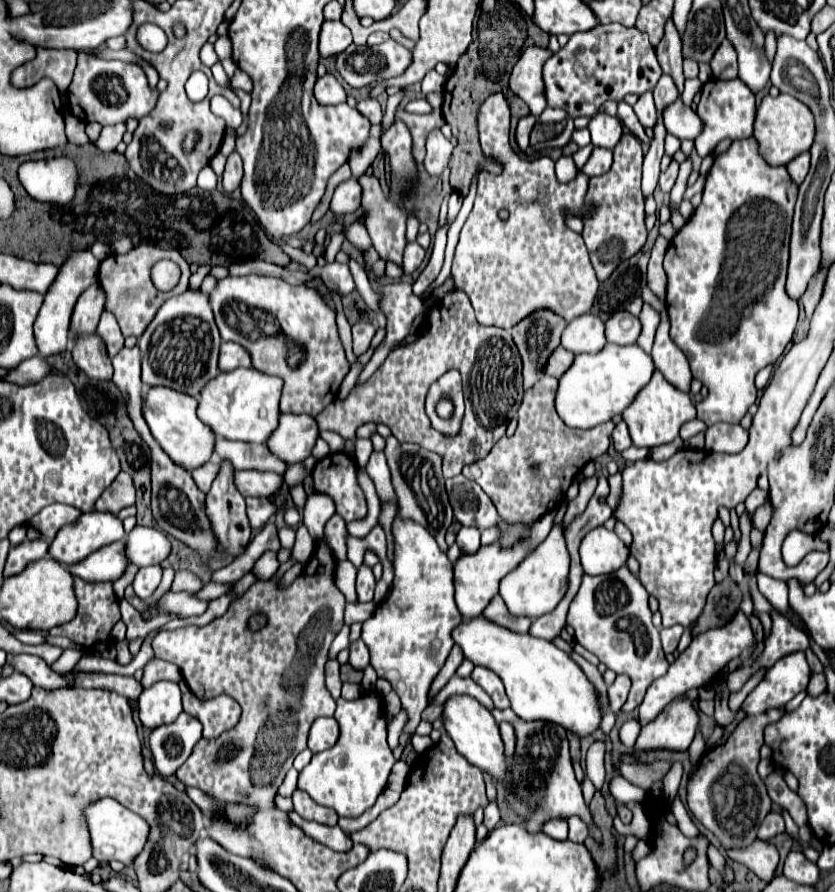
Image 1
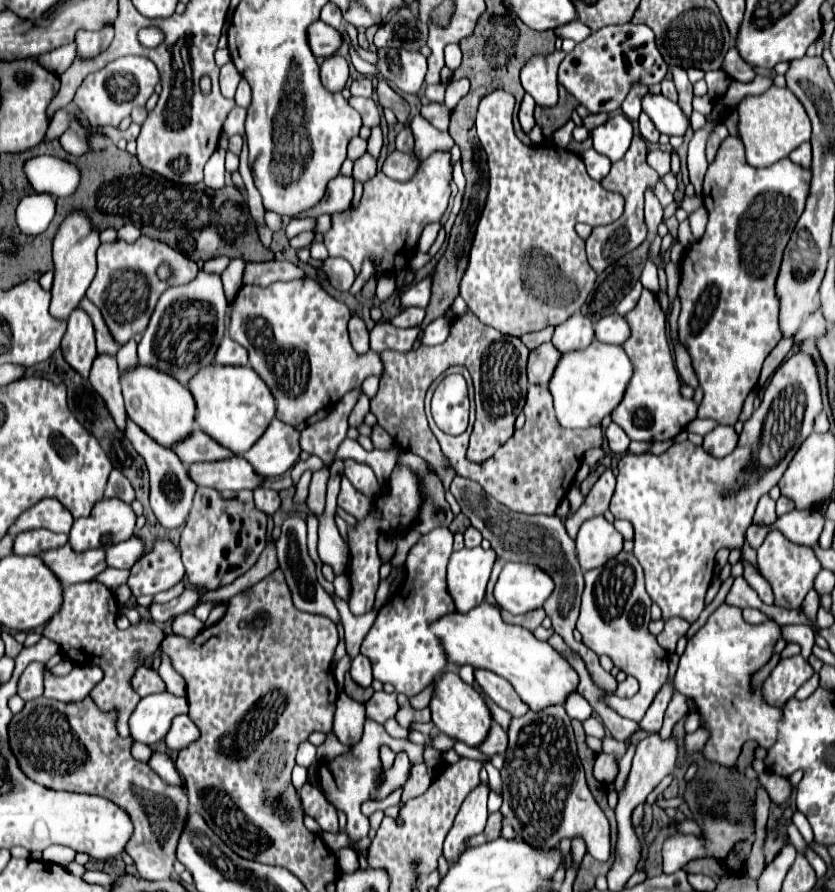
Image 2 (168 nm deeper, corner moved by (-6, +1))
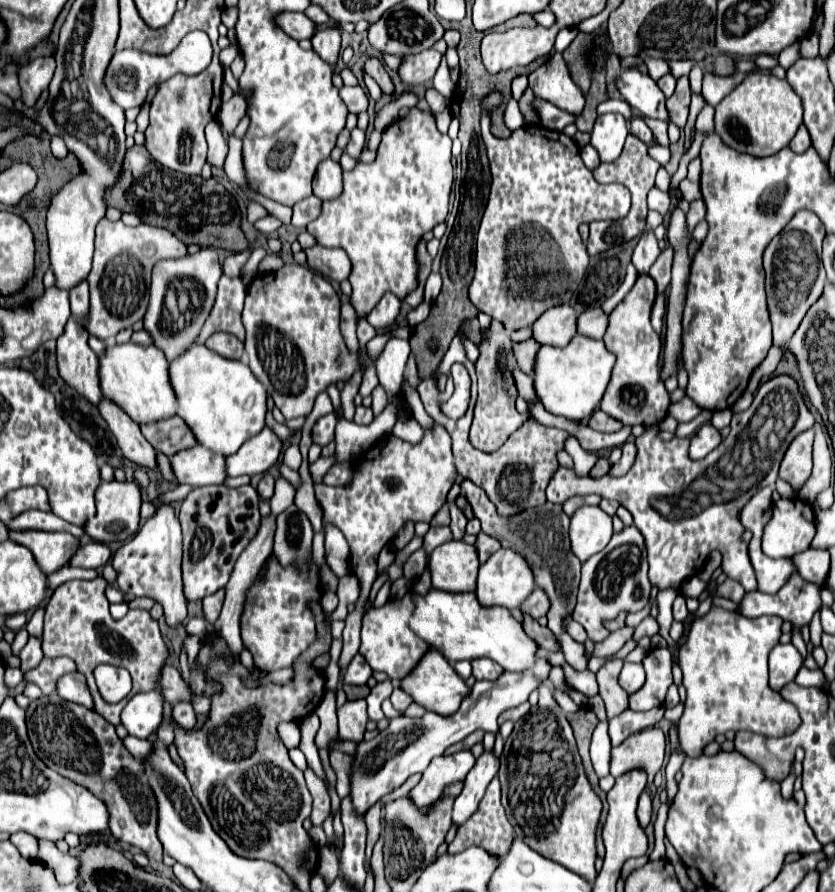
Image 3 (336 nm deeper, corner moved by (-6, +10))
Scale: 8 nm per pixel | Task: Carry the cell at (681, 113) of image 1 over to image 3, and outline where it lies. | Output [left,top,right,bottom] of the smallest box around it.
[616,67,668,121]

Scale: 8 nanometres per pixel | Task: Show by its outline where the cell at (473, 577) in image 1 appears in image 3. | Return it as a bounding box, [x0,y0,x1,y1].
[428,541,478,591]

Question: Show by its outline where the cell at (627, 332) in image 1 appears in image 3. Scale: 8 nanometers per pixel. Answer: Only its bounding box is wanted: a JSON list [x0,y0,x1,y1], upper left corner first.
[576,307,608,339]

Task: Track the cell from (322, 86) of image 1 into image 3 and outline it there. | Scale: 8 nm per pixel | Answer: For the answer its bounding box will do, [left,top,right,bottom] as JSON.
[310,27,340,65]

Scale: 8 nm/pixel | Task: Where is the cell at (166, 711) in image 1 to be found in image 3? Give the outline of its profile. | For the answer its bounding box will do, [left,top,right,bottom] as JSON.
[120,691,162,739]

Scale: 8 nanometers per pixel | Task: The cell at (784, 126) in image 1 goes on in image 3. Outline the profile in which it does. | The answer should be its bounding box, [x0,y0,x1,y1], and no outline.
[714,73,802,157]

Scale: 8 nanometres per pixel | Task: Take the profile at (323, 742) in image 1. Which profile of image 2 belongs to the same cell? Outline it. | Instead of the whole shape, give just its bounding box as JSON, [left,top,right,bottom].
[332,692,364,746]

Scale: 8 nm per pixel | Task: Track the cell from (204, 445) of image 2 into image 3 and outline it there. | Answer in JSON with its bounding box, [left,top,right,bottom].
[140,417,196,457]

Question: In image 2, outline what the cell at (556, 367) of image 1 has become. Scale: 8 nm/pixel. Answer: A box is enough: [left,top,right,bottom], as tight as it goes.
[528,342,562,386]

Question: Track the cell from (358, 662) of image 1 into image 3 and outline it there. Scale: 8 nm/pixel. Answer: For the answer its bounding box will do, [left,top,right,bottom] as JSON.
[344,655,372,685]

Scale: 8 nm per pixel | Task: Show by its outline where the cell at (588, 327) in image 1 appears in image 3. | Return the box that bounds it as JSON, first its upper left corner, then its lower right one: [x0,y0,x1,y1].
[532,303,578,347]

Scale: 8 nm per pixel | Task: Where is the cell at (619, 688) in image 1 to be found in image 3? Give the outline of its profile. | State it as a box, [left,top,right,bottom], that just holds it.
[618,663,646,693]

